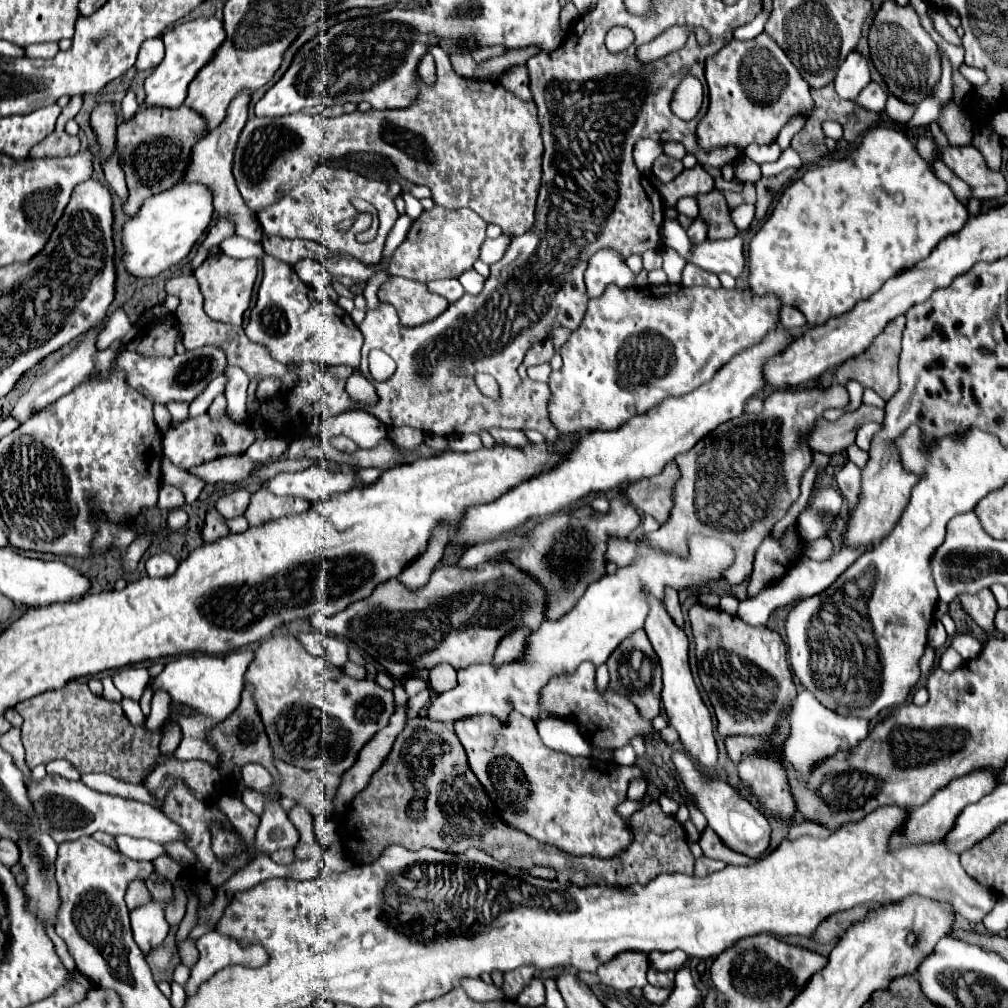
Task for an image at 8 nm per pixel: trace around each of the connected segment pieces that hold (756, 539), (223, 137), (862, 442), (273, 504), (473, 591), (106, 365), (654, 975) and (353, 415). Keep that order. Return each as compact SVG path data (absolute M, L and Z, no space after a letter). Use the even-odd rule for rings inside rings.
M834 382L826 390L806 388L806 390L778 390L764 398L764 410L760 414L742 414L724 422L716 430L712 430L706 438L702 438L692 450L676 456L676 464L680 468L680 480L674 486L674 506L670 510L670 518L660 526L660 530L644 534L642 540L632 538L610 538L606 550L606 562L614 562L618 568L634 562L634 554L638 554L640 542L654 546L658 550L666 550L668 554L686 554L686 538L690 534L702 534L712 538L722 538L734 548L734 566L726 570L724 578L728 584L740 584L748 580L752 572L754 552L760 542L770 534L772 526L788 512L788 508L800 496L800 478L806 468L812 464L812 450L806 442L808 430L822 418L822 412L828 408L846 408L850 404L850 396L846 388Z
M244 90L230 104L228 116L224 118L224 122L216 130L212 130L208 136L204 136L202 140L198 140L194 144L194 150L190 154L190 166L186 166L186 178L182 178L182 184L198 182L198 184L210 186L210 190L214 194L216 212L232 216L232 220L236 222L236 234L240 234L248 240L260 242L262 240L262 228L256 220L256 214L242 202L242 196L238 194L238 188L236 188L236 182L232 176L232 158L234 158L234 150L236 150L240 132L248 120L248 102L250 102L250 92Z
M866 422L860 426L860 430L856 432L856 444L862 448L862 450L868 450L870 448L870 442L874 438L874 434L882 430L882 426L878 422Z
M260 488L258 492L252 494L250 506L246 510L246 518L250 522L250 526L258 526L266 520L272 518L280 518L284 514L300 514L306 512L310 508L310 502L306 502L304 498L278 498L272 492L268 492L266 488Z
M506 556L494 562L486 560L474 568L442 564L434 568L428 584L418 590L406 588L398 578L384 582L378 590L378 596L354 602L354 606L348 606L342 614L330 618L316 614L310 622L326 634L346 638L360 646L394 678L430 670L442 662L456 670L490 662L498 642L506 634L516 628L536 630L540 622L546 620L548 610L544 586L514 566ZM394 594L398 598L394 598Z
M108 348L108 350L102 350L96 354L98 362L96 362L96 370L102 370L102 372L108 372L112 366L114 366L114 358L116 358L116 348Z
M650 968L648 970L648 982L652 986L658 986L658 988L674 988L674 972L660 972L660 970L654 970Z
M350 410L335 417L324 418L320 424L324 436L348 436L358 442L360 448L374 448L380 438L386 436L386 426L372 414L362 410Z

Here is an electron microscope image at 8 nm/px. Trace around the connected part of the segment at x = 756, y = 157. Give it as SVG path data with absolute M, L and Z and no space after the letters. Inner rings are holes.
M774 142L774 144L766 144L766 146L750 144L750 146L744 148L744 154L746 154L750 160L762 164L762 162L774 162L774 160L778 160L780 148L778 148L776 142Z

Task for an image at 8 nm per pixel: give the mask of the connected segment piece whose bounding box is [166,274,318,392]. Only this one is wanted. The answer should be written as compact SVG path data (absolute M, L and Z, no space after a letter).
M192 274L188 276L178 276L178 278L170 278L166 282L166 292L168 294L176 294L180 298L180 306L176 308L176 318L182 322L182 332L184 332L184 346L188 350L192 348L200 348L200 346L206 346L206 344L214 344L218 348L224 350L226 354L226 360L228 364L232 366L240 366L250 378L266 378L266 376L276 376L278 380L282 380L282 388L280 392L284 390L290 390L302 376L308 376L312 372L318 370L316 364L302 364L298 370L290 372L284 364L280 362L274 362L274 358L270 358L270 352L266 350L266 346L258 346L254 342L250 342L244 334L244 328L238 328L238 326L230 326L230 324L222 324L222 322L216 322L212 320L203 309L203 296L200 294L200 288L198 288L198 282Z

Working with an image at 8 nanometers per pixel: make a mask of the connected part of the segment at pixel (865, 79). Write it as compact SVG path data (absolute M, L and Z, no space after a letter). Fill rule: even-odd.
M856 50L848 54L846 62L840 66L836 78L834 78L834 86L840 98L846 100L856 100L858 94L864 90L864 86L872 80L870 74L870 66L868 60L862 58Z

